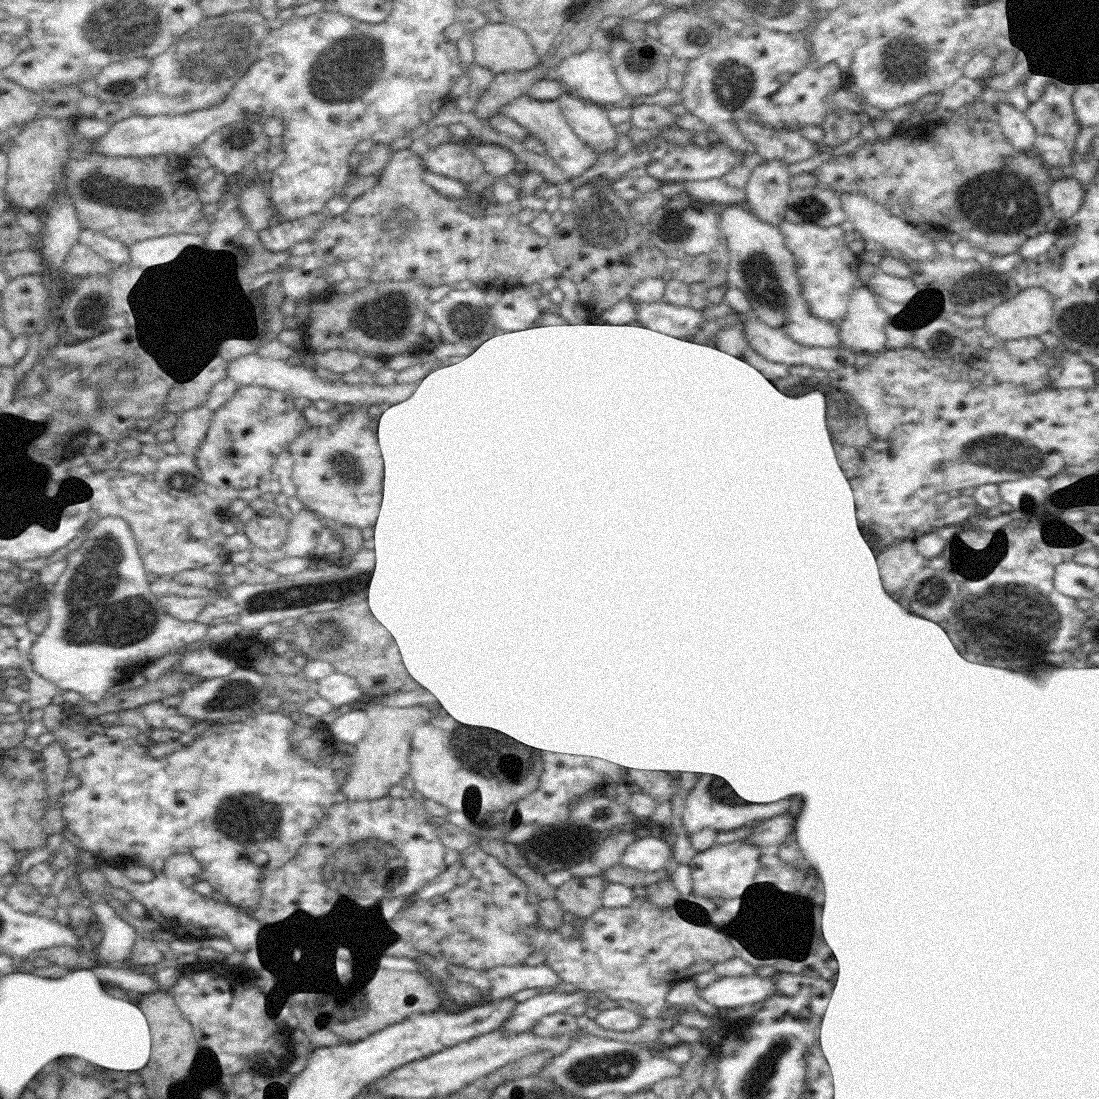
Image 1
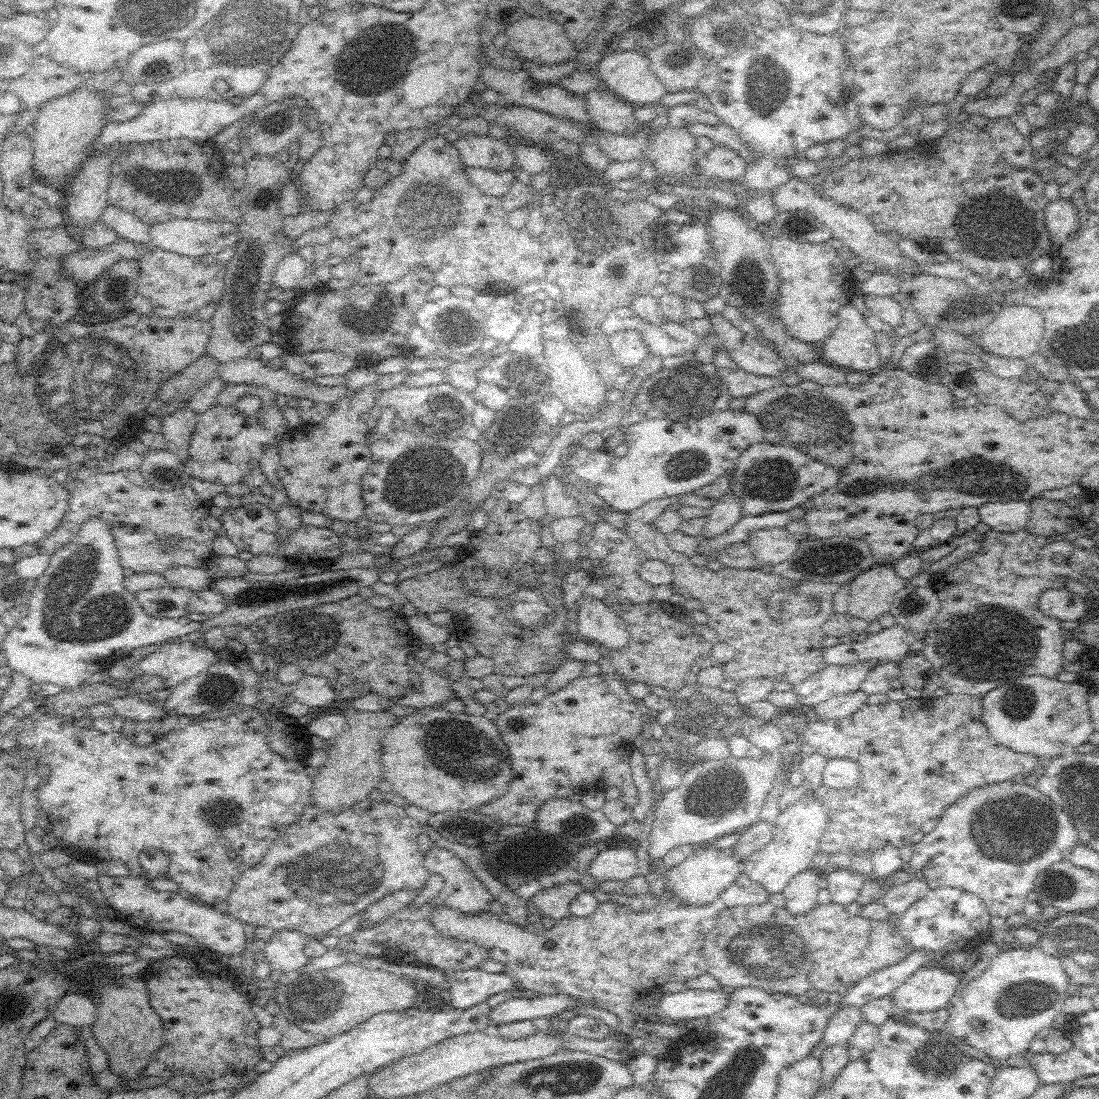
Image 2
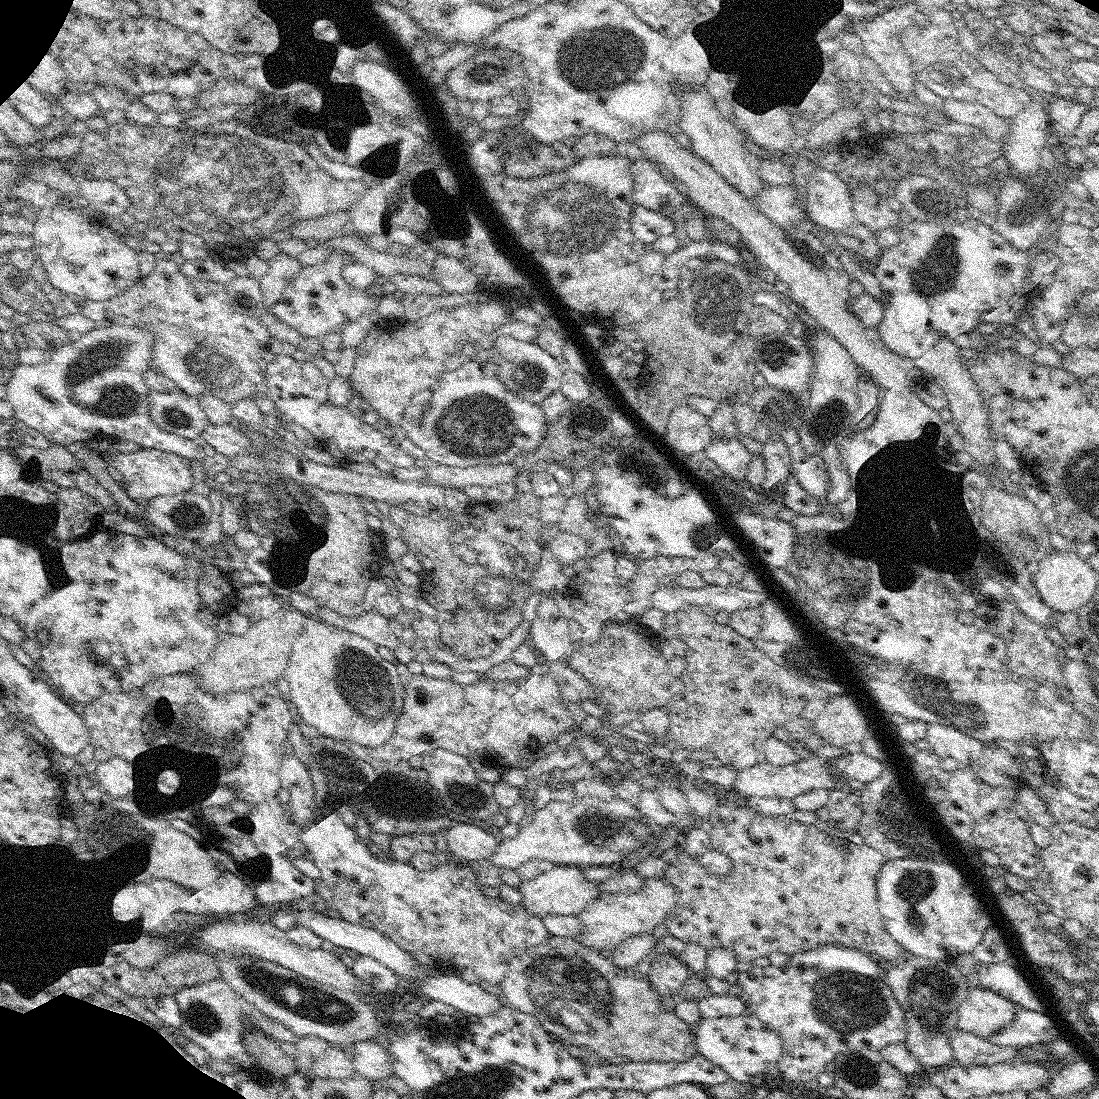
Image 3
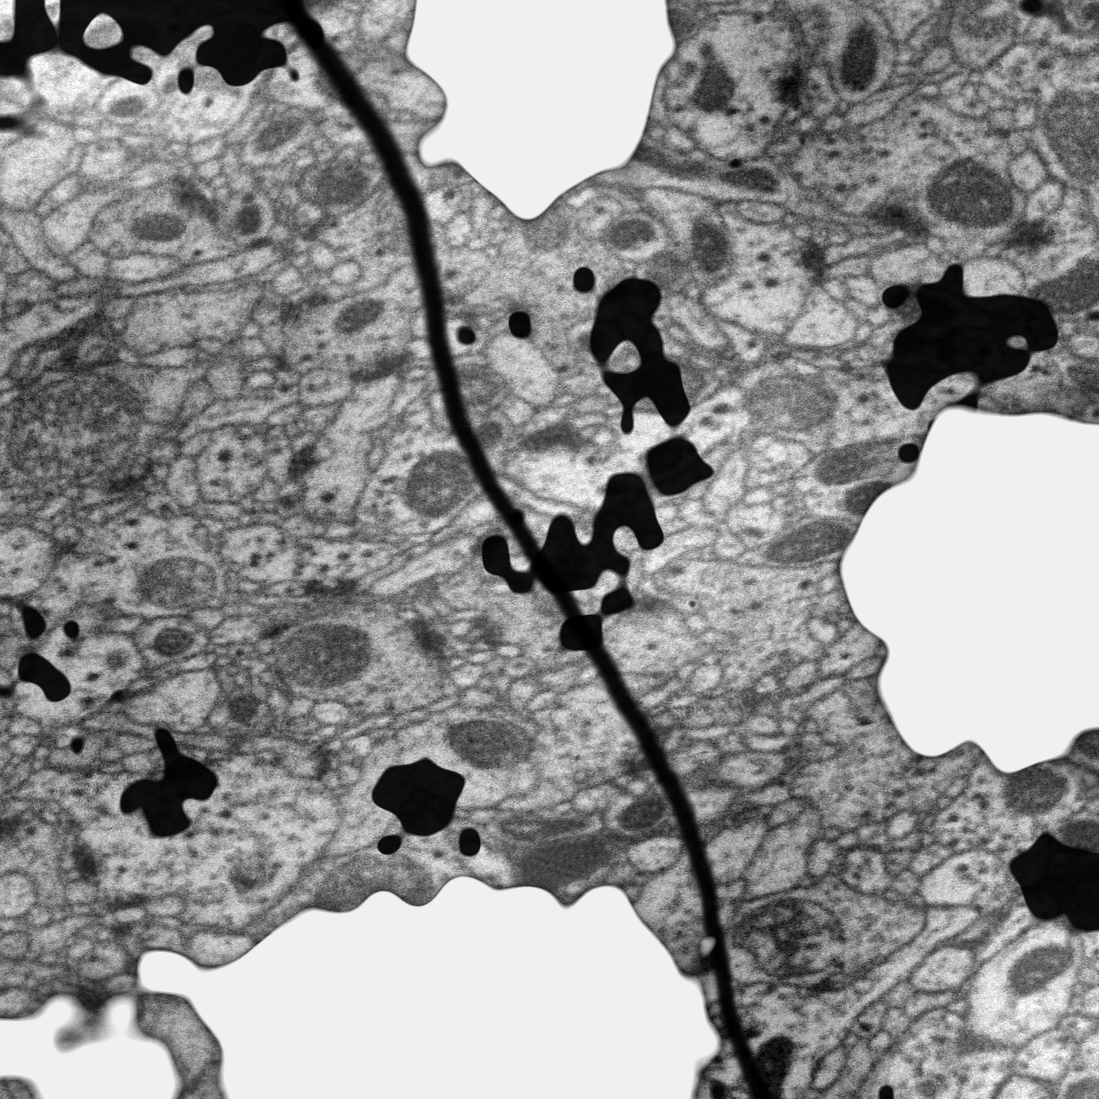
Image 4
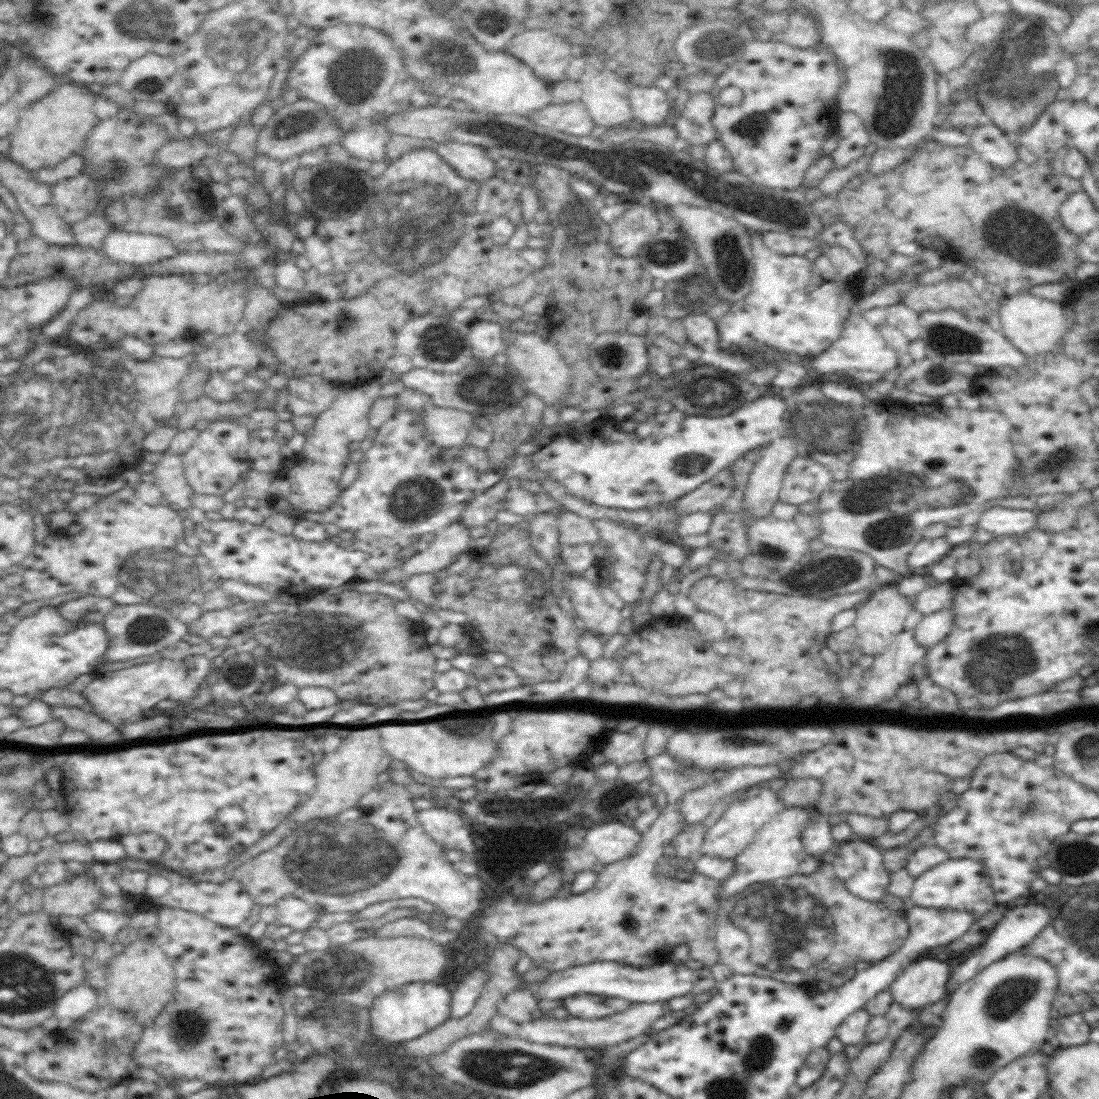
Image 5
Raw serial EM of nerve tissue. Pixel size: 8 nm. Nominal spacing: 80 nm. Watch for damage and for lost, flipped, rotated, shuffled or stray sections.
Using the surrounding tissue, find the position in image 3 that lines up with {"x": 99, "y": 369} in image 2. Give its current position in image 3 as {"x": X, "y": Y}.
{"x": 240, "y": 176}

